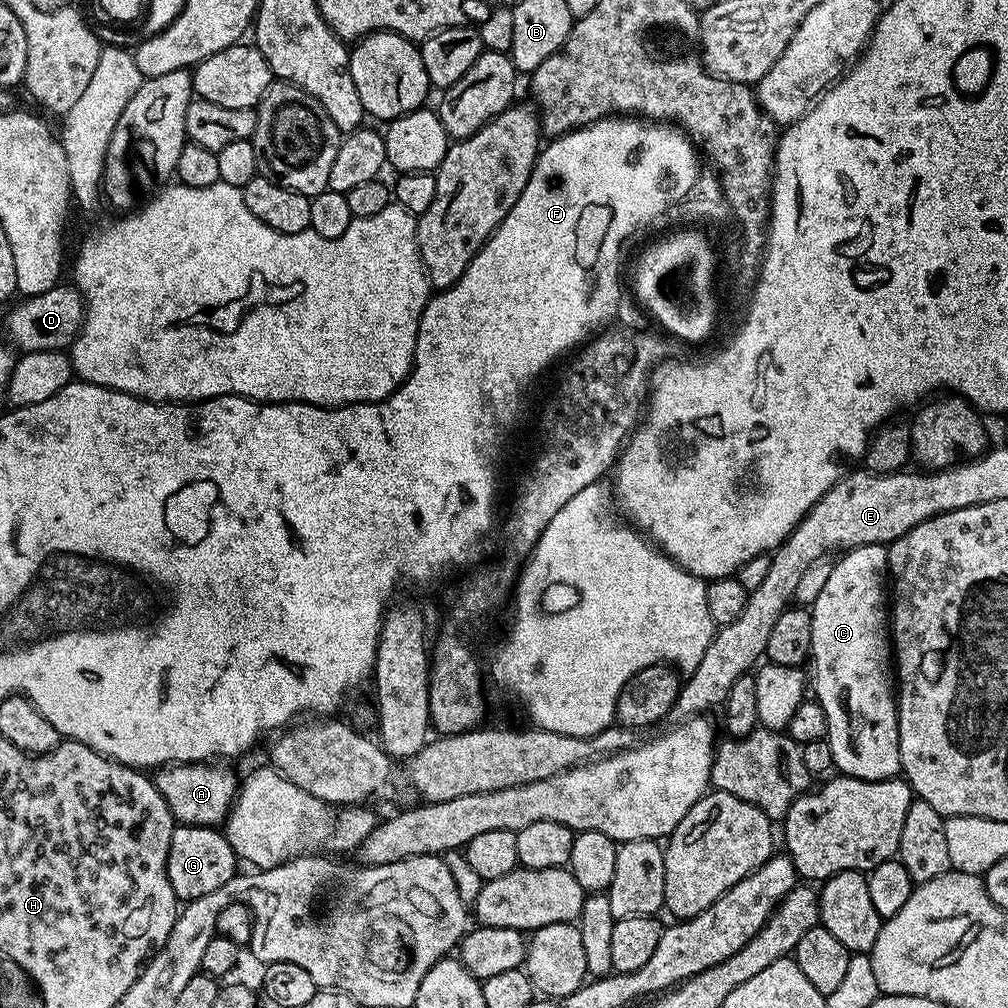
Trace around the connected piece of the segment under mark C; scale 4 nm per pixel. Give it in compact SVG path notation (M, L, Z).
M867 544L857 548L847 549L833 563L830 578L826 578L826 586L822 586L822 594L810 605L812 613L812 655L811 667L816 667L815 699L819 700L822 710L826 710L828 723L827 740L830 750L834 750L834 768L837 773L853 776L859 780L891 780L901 775L900 751L898 750L898 718L896 717L897 693L894 691L894 649L890 635L890 596L886 589L889 587L888 549L882 544Z

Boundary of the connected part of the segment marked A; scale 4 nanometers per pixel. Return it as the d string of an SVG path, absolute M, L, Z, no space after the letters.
M220 762L202 764L174 764L165 766L155 773L156 788L166 798L172 817L180 824L193 824L203 828L223 825L228 812L236 800L238 776Z

